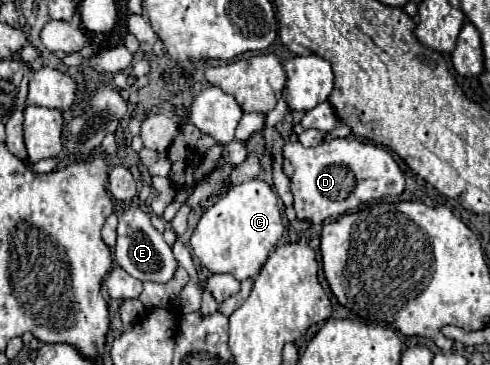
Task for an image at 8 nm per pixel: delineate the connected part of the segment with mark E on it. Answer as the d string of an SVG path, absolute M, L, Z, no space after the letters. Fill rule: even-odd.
M136 204L128 206L120 216L118 216L118 242L114 248L116 262L134 278L142 282L158 282L166 284L174 278L174 272L178 268L178 262L172 254L170 244L164 242L162 234L154 230L150 224L150 216Z

